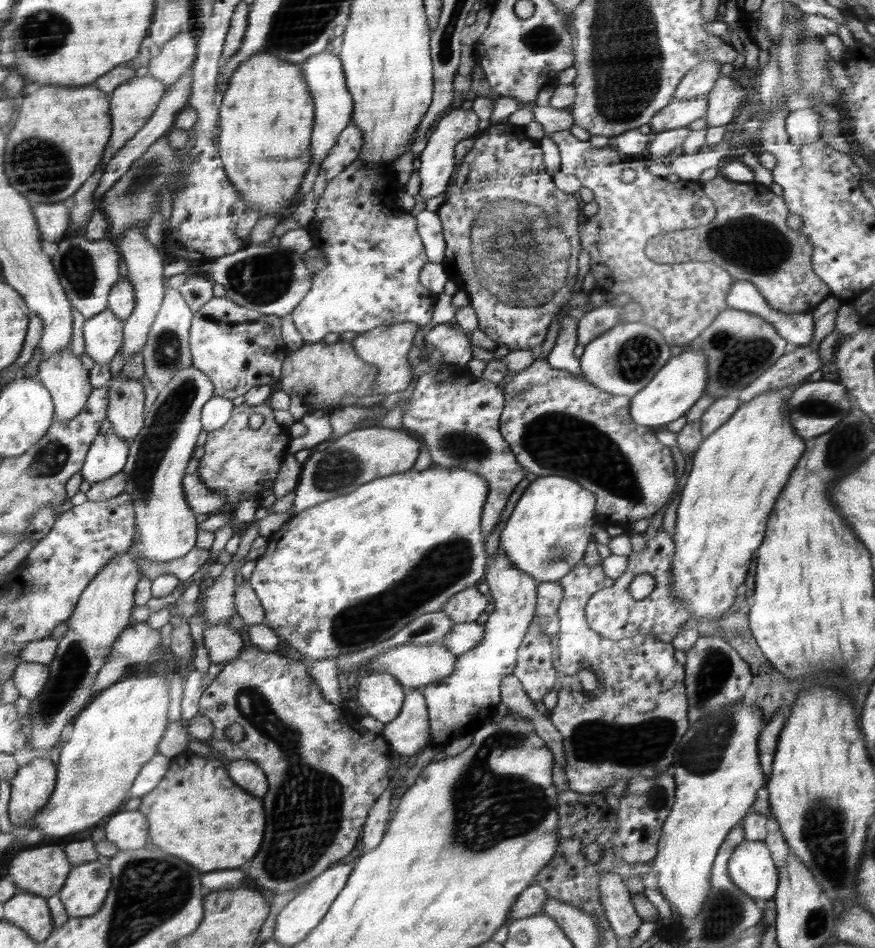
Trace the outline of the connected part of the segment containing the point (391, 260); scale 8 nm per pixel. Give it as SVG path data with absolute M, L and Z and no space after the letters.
M388 164L376 169L362 166L354 174L348 174L346 167L328 181L307 227L318 244L315 247L324 254L328 267L317 272L305 300L289 314L305 342L318 342L330 332L339 334L350 330L368 333L378 326L397 325L400 322L414 322L416 326L430 322L438 296L420 282L421 270L425 268L429 256L417 230L417 219L395 207L395 187L396 174Z

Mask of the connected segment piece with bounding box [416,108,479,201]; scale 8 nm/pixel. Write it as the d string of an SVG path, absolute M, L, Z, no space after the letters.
M452 109L452 111L439 118L434 133L428 138L426 148L420 153L420 167L416 170L420 176L420 192L424 201L432 200L440 194L444 194L452 187L452 179L456 172L456 160L454 147L462 140L472 138L478 129L478 116L471 109Z

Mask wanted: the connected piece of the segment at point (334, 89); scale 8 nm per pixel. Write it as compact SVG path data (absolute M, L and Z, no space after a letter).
M332 51L315 54L301 64L308 85L308 91L314 103L314 126L311 138L311 151L314 154L314 164L322 163L337 145L338 138L350 124L352 116L352 98L346 90L348 82L344 82L344 66L340 66L340 56Z

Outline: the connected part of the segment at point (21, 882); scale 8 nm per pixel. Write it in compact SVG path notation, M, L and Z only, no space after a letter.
M44 846L16 856L10 877L17 884L18 893L34 893L51 899L62 892L73 870L66 848Z

